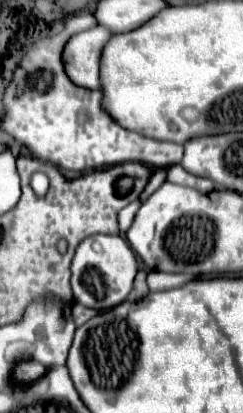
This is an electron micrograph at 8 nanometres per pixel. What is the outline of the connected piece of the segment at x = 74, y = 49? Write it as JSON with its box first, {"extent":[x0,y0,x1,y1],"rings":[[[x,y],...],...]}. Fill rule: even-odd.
{"extent":[64,25,112,89],"rings":[[[98,25],[74,35],[64,49],[64,67],[72,83],[86,89],[100,89],[102,47],[112,39],[112,31]]]}

